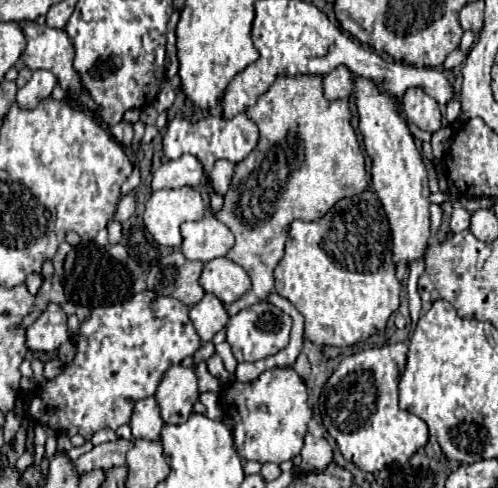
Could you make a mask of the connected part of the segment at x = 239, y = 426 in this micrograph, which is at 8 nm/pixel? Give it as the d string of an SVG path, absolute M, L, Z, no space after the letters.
M291 366L269 368L253 382L233 380L223 392L223 402L225 402L227 414L235 422L235 430L233 430L235 450L243 460L255 460L261 464L265 464L265 462L281 464L285 460L293 460L301 452L303 438L307 434L307 422L311 420L313 412L307 406L307 386Z

